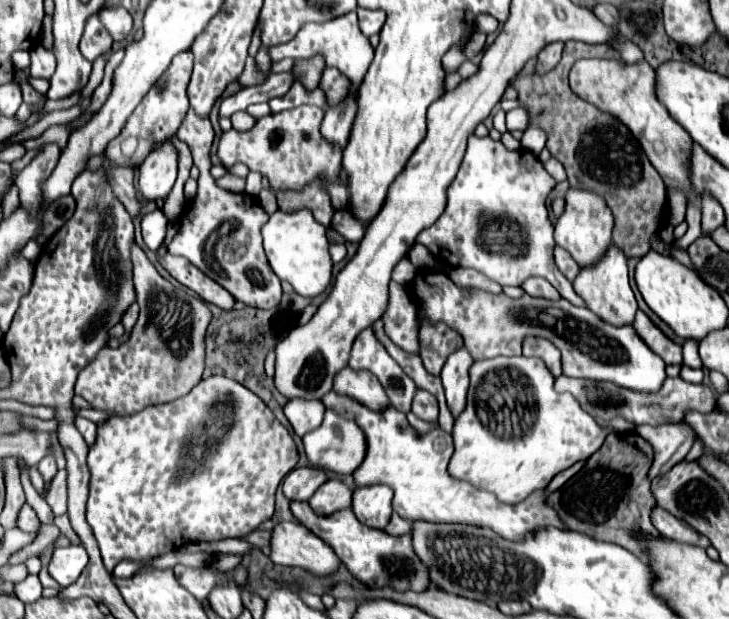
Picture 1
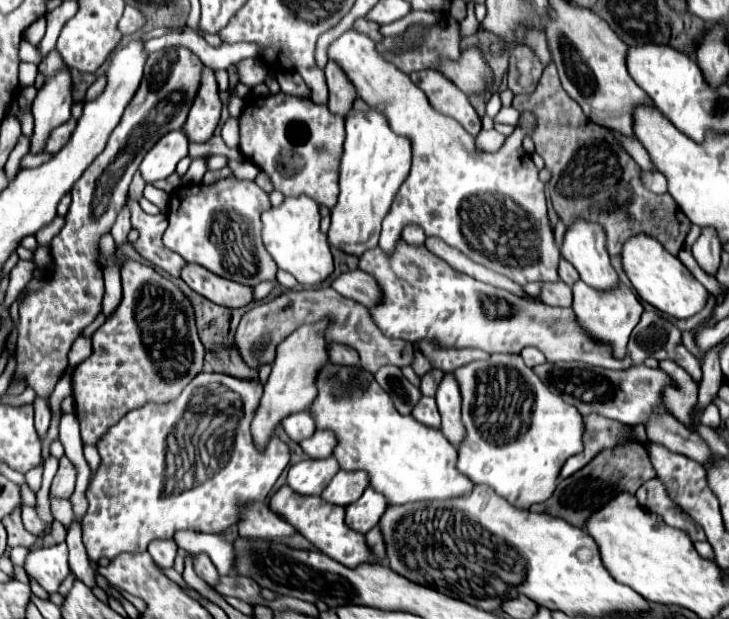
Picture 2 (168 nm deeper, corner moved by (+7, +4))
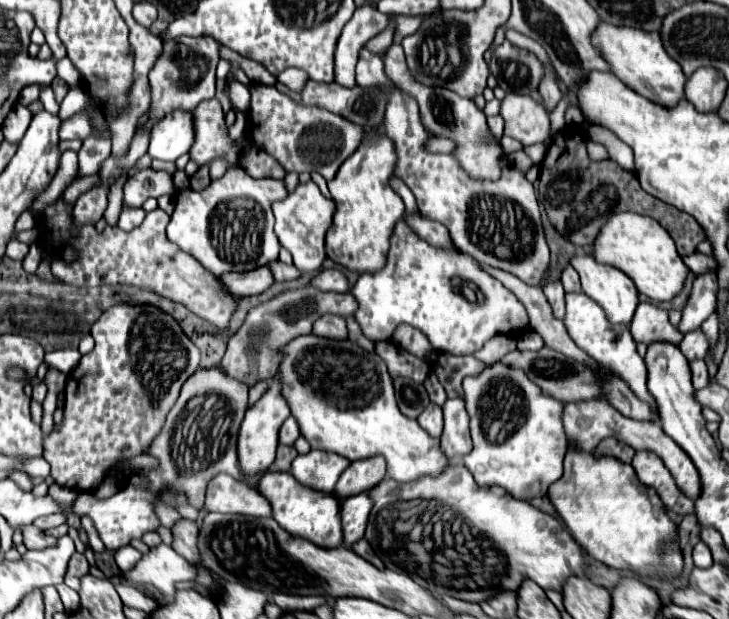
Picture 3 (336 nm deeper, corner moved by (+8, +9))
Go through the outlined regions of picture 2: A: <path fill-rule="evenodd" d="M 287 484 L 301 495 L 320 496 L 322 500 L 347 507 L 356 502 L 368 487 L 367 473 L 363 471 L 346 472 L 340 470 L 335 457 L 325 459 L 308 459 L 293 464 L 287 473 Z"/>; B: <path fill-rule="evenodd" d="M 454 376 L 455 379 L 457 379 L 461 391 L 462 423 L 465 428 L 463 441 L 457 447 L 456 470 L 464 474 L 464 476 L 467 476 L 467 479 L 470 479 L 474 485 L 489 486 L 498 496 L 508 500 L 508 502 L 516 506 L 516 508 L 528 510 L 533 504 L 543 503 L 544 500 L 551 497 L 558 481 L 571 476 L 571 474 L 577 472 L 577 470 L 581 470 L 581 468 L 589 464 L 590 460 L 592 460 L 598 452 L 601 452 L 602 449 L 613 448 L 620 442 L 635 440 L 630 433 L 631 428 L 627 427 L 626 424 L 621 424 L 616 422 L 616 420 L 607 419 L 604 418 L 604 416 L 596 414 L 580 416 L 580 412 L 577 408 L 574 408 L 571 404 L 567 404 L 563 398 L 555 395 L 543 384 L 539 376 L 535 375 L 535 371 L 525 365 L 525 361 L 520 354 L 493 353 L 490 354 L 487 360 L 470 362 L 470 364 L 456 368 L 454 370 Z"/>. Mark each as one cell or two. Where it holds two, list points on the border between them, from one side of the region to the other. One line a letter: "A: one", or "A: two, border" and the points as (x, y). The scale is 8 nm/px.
A: two, border (339, 469), (321, 490), (320, 495)
B: two, border (584, 416), (583, 448), (564, 462), (557, 474), (558, 480)

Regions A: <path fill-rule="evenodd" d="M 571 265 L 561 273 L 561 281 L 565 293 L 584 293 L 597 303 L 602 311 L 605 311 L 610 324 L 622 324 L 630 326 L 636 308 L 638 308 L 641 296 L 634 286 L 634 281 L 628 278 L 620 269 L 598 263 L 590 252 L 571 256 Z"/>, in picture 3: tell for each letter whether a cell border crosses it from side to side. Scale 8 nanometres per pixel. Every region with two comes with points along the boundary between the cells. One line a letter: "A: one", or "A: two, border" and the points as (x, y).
A: two, border (571, 265), (577, 273), (583, 292)

